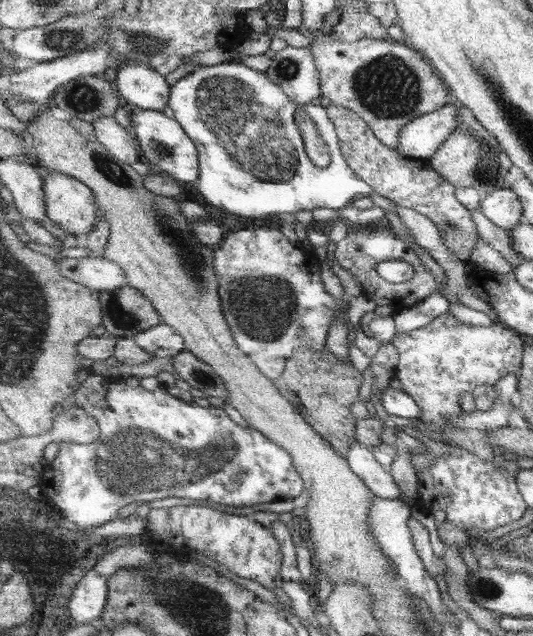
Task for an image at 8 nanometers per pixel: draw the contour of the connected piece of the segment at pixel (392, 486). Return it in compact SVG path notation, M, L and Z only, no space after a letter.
M354 443L347 460L349 467L365 481L366 486L383 501L400 501L400 487L389 469L384 468L369 448Z

